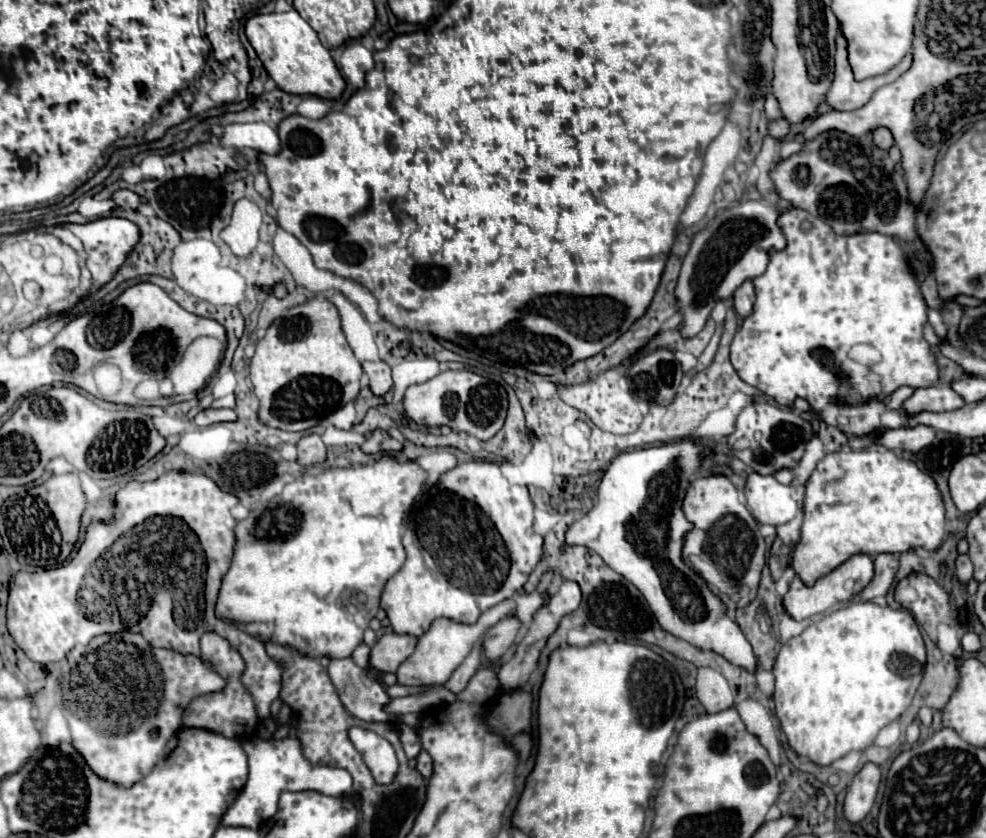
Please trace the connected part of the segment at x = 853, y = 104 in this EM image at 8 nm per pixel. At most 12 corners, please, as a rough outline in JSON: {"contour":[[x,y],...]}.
{"contour":[[837,36],[835,80],[827,104],[835,110],[865,106],[877,88],[911,68],[905,56],[887,74],[857,82],[849,68],[847,42]]}

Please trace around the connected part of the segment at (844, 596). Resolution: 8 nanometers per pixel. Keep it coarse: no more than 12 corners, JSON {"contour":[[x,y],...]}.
{"contour":[[857,554],[805,586],[795,576],[783,608],[795,620],[839,610],[873,578]]}

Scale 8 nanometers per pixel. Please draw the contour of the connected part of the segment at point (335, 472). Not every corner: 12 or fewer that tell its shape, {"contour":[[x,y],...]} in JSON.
{"contour":[[415,462],[295,478],[237,522],[217,618],[347,658],[405,562]]}

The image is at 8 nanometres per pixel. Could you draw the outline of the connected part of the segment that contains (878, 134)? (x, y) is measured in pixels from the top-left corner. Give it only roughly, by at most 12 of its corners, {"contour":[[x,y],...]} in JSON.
{"contour":[[887,128],[873,130],[873,142],[889,150],[893,136]]}

